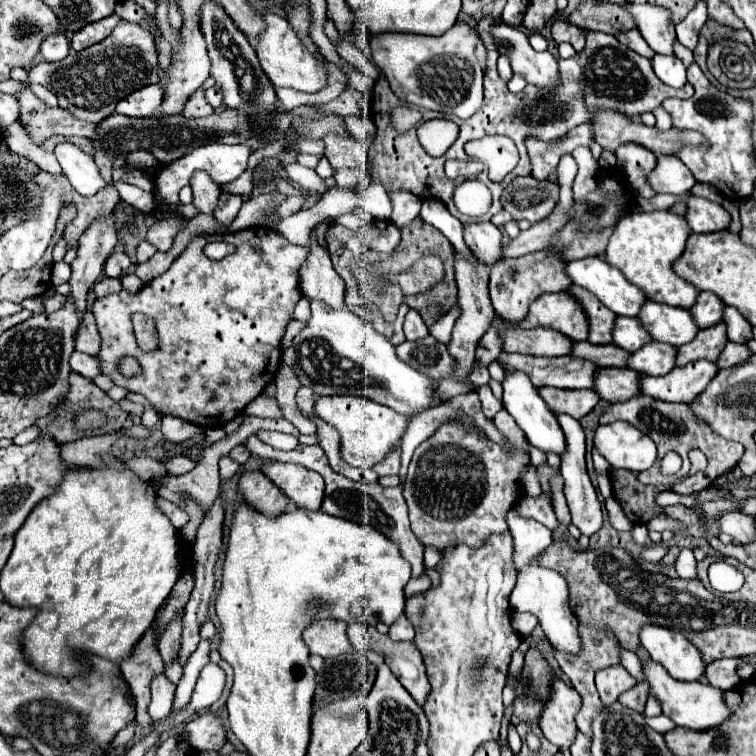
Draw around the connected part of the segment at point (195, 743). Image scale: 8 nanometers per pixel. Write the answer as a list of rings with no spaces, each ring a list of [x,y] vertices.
[[[221,660],[219,666],[227,674],[227,682],[225,682],[225,690],[223,690],[221,698],[211,706],[211,714],[197,716],[197,718],[193,718],[191,722],[185,724],[185,732],[189,734],[189,744],[195,750],[217,750],[219,752],[227,742],[227,730],[225,730],[223,720],[221,720],[221,716],[217,712],[225,706],[225,702],[227,702],[227,698],[231,694],[233,668],[225,660]]]

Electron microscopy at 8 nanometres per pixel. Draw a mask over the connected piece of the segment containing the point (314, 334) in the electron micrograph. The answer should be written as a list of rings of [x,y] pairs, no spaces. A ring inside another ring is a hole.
[[[318,300],[310,301],[311,316],[305,322],[305,328],[293,338],[293,344],[281,352],[281,364],[289,366],[303,386],[309,386],[317,396],[335,396],[335,394],[355,394],[385,406],[391,406],[403,416],[415,416],[433,406],[435,382],[429,376],[419,374],[409,364],[401,362],[395,354],[391,342],[387,342],[379,332],[373,330],[369,322],[363,322],[349,310],[333,310]]]

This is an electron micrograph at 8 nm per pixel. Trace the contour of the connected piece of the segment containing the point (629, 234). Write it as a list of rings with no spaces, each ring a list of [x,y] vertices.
[[[667,210],[629,212],[613,228],[613,234],[605,250],[605,260],[607,264],[619,268],[629,282],[641,288],[647,300],[689,310],[689,306],[693,306],[693,302],[697,300],[699,292],[695,290],[693,284],[681,280],[671,270],[671,264],[685,250],[687,236],[689,236],[689,224],[685,222],[685,218],[675,216]]]

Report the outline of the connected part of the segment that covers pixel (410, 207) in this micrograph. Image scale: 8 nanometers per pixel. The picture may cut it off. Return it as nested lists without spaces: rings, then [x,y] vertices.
[[[387,190],[387,194],[393,204],[391,220],[397,224],[397,228],[401,228],[405,222],[409,222],[409,218],[419,216],[421,200],[415,194],[409,194],[403,190]]]

